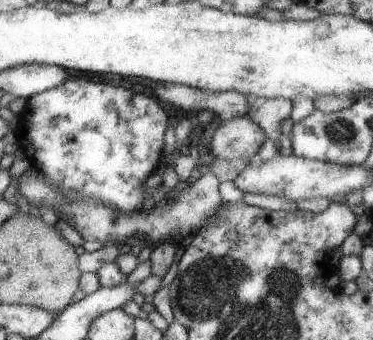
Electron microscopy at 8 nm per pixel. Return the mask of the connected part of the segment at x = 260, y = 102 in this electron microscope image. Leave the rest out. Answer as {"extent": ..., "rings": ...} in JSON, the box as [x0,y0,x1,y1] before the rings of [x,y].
{"extent":[247,96,292,151],"rings":[[[247,96],[247,100],[251,104],[248,117],[262,127],[266,136],[272,139],[279,151],[280,135],[282,135],[281,124],[291,114],[292,102],[283,97]]]}

